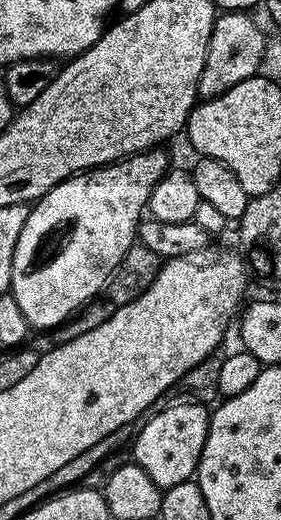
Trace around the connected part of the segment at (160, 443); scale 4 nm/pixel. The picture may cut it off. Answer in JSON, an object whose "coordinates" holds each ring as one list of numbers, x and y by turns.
{"coordinates":[[189,404,157,408,154,419,131,442,131,460,138,467,142,467,142,471,146,471,146,475,150,475,150,479,154,479,154,483,162,491,193,480,196,468,200,466,210,413,203,404]]}

